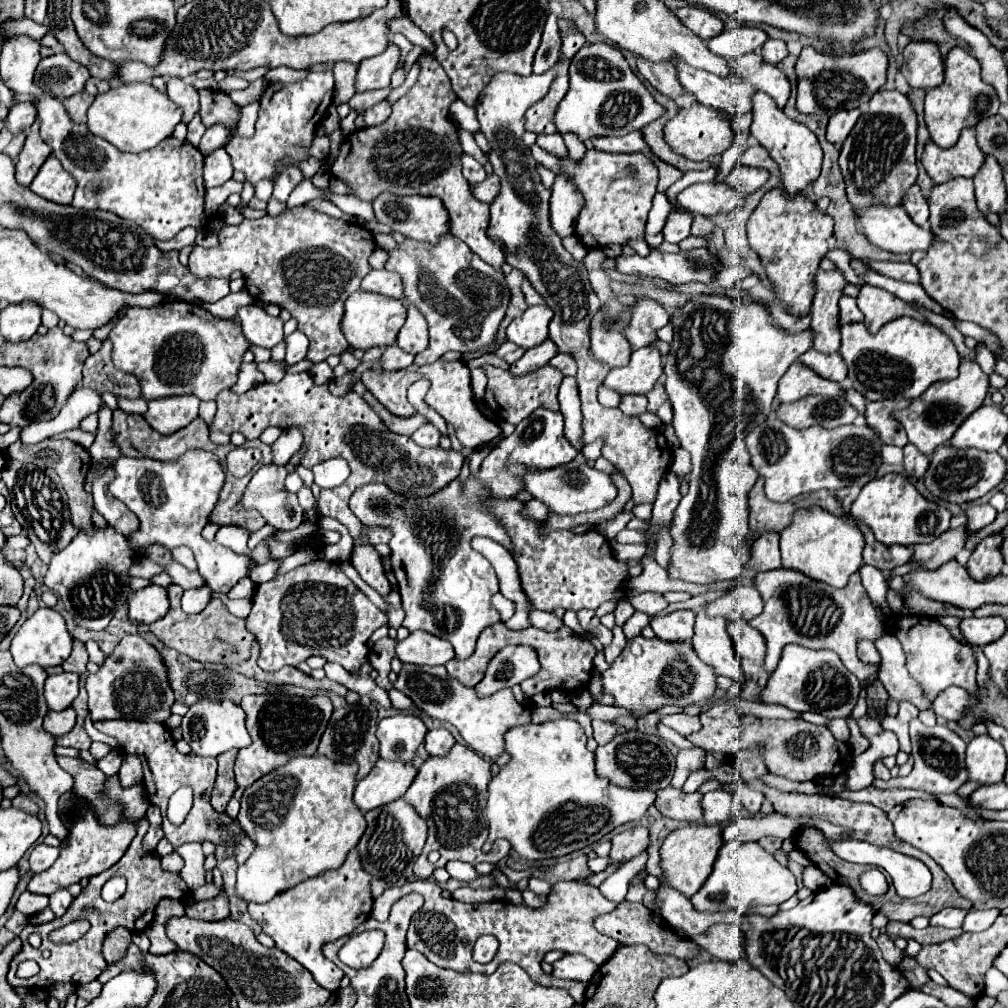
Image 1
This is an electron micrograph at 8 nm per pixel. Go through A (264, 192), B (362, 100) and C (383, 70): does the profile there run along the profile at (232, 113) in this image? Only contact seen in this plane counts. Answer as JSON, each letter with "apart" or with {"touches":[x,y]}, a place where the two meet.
{"A":"apart","B":"apart","C":"apart"}

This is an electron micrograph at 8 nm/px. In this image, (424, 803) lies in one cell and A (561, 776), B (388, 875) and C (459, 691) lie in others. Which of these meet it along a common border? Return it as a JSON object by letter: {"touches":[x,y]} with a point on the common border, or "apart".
{"A":{"touches":[488,826]},"B":{"touches":[426,831]},"C":{"touches":[475,750]}}

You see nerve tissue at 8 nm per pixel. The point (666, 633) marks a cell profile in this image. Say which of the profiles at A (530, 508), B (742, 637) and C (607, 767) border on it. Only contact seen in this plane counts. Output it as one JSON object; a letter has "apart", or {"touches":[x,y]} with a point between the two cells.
{"A":"apart","B":"apart","C":"apart"}

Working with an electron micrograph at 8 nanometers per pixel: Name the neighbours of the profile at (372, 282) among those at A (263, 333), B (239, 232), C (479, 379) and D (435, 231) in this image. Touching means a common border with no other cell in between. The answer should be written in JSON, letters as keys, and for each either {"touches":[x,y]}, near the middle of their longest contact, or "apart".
{"A":"apart","B":{"touches":[363,277]},"C":"apart","D":"apart"}

